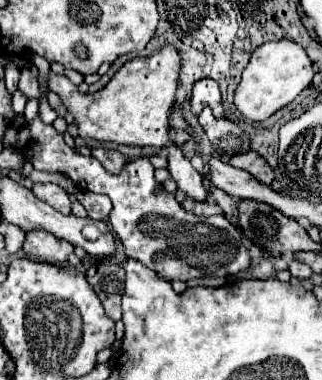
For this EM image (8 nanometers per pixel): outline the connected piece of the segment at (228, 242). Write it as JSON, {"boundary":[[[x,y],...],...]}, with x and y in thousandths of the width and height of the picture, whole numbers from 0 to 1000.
{"boundary":[[[121,308],[96,324],[78,324],[78,334],[59,345],[53,392],[84,424],[102,429],[102,439],[115,450],[214,461],[214,471],[233,476],[233,487],[245,497],[332,513],[351,534],[351,550],[339,561],[339,587],[345,587],[357,618],[376,629],[388,666],[401,676],[438,687],[463,708],[475,708],[512,739],[587,739],[606,729],[711,729],[711,724],[736,724],[736,718],[761,713],[780,697],[773,661],[761,655],[736,603],[693,566],[618,576],[612,566],[568,555],[562,539],[543,529],[543,518],[531,508],[519,508],[500,482],[481,476],[475,434],[463,429],[457,413],[432,413],[419,424],[401,424],[376,455],[345,461],[320,445],[320,434],[295,413],[283,413],[283,408],[264,413],[264,408],[227,403],[227,392],[196,371],[196,355],[177,350],[165,339],[165,329],[140,329]]]}

